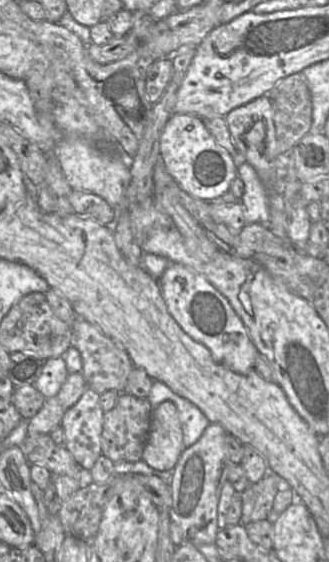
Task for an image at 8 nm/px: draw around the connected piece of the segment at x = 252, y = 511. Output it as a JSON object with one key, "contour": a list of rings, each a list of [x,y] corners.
{"contour":[[[269,470],[261,480],[249,484],[240,494],[242,502],[240,523],[242,525],[245,526],[251,522],[270,519],[280,477]]]}

